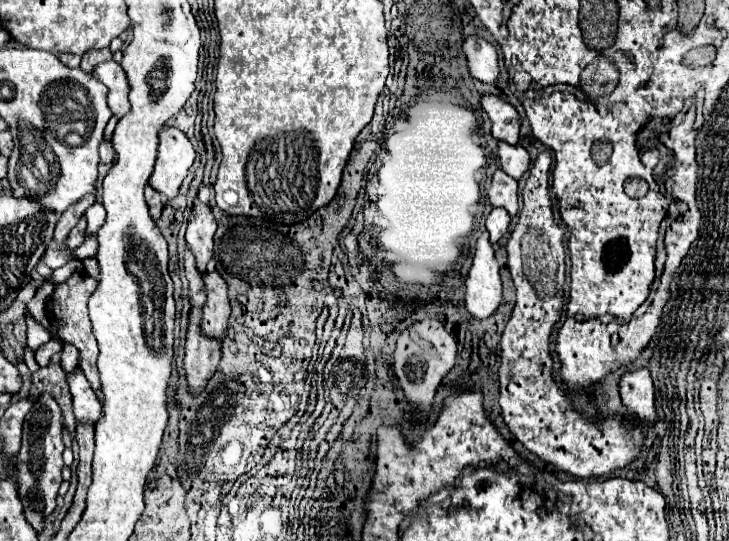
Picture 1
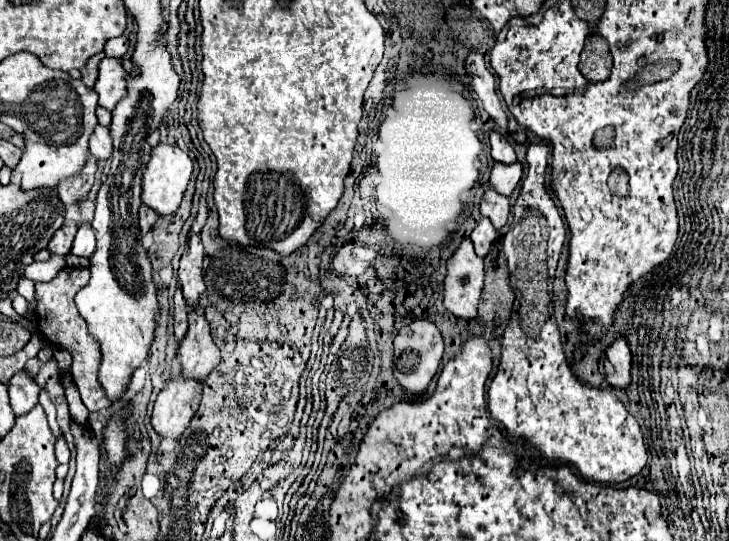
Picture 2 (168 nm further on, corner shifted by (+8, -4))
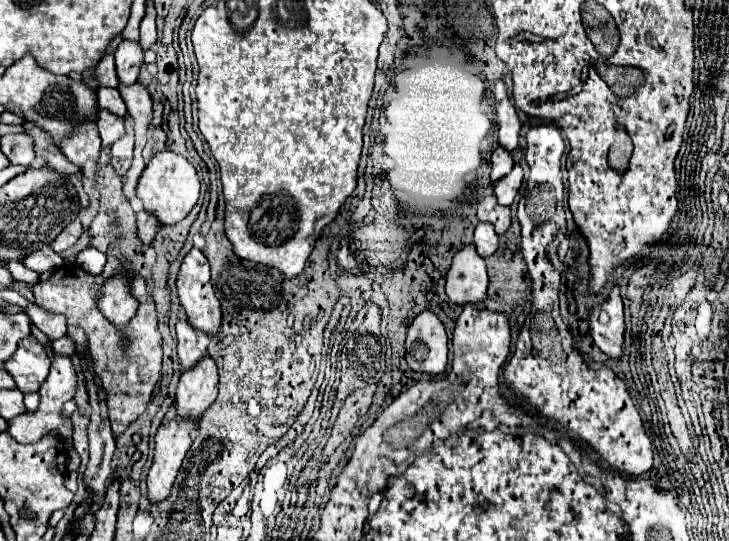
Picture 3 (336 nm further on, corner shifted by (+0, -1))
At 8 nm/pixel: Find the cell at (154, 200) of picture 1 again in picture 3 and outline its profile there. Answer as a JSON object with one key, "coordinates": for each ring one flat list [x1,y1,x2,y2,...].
{"coordinates":[[140,211,136,215,136,233,138,233,138,239,140,239,140,243,144,247,146,245,152,245,154,235,156,235,156,219,150,213]]}

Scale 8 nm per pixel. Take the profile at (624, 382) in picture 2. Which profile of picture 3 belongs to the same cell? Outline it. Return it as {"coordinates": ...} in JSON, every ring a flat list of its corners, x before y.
{"coordinates":[[618,285,612,287,606,301,590,311,590,335,608,357,618,359,624,345,624,307]]}

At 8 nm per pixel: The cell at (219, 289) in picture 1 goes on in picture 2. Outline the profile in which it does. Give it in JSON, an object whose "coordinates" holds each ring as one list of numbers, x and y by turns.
{"coordinates":[[190,308,190,328,180,342,182,374,204,380,220,362,220,350,210,336,210,324,204,312]]}

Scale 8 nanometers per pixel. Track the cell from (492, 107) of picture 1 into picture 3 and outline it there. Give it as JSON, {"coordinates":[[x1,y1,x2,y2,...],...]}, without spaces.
{"coordinates":[[496,147,492,157,490,157,490,165,492,165,492,173,490,173,490,181,496,183,500,181,502,177,506,177,512,167,514,167,514,161,512,161,512,155,506,151,506,149,500,149]]}

